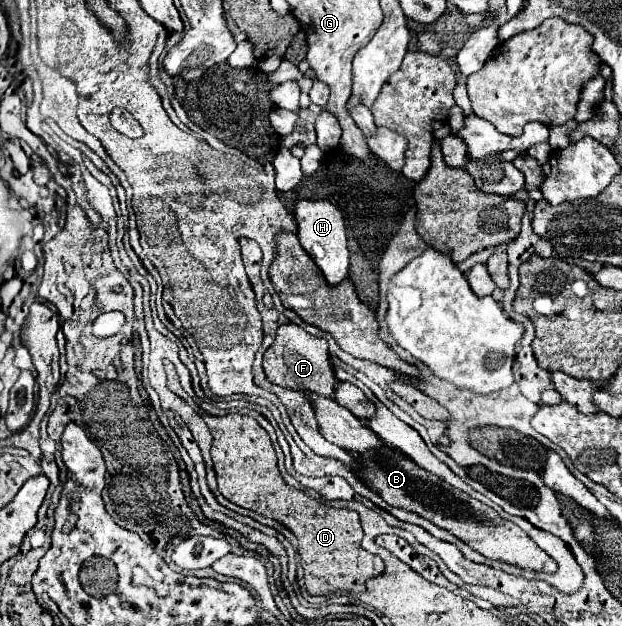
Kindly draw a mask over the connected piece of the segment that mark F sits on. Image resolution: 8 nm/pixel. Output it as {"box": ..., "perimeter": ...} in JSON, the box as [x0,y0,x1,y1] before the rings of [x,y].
{"box":[264,323,338,397],"perimeter":[[[286,323],[278,327],[274,343],[264,353],[264,373],[272,383],[280,387],[288,387],[288,389],[302,391],[302,393],[310,391],[322,397],[330,397],[338,383],[338,379],[334,377],[332,365],[330,365],[326,339],[312,337],[294,323]]]}

